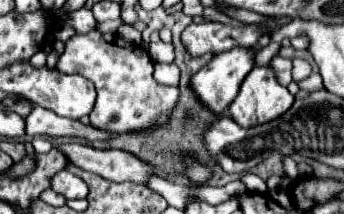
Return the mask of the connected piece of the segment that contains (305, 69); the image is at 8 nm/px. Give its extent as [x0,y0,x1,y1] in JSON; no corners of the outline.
[292,59,312,81]

